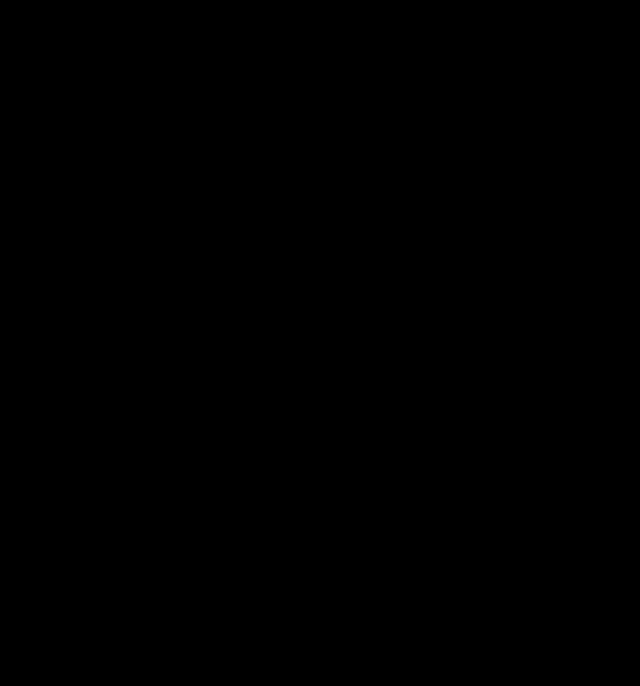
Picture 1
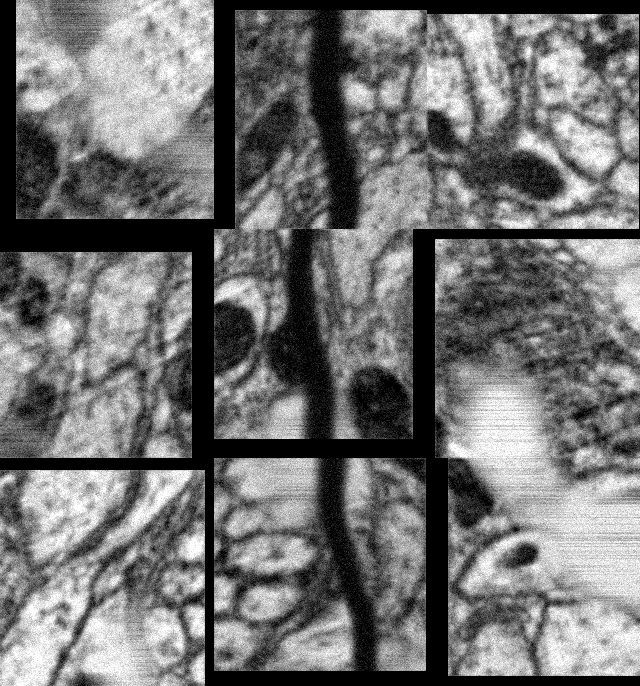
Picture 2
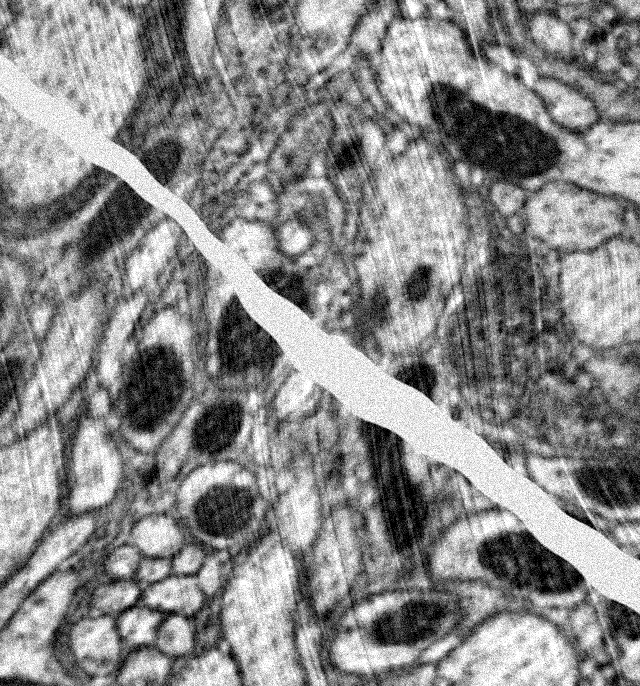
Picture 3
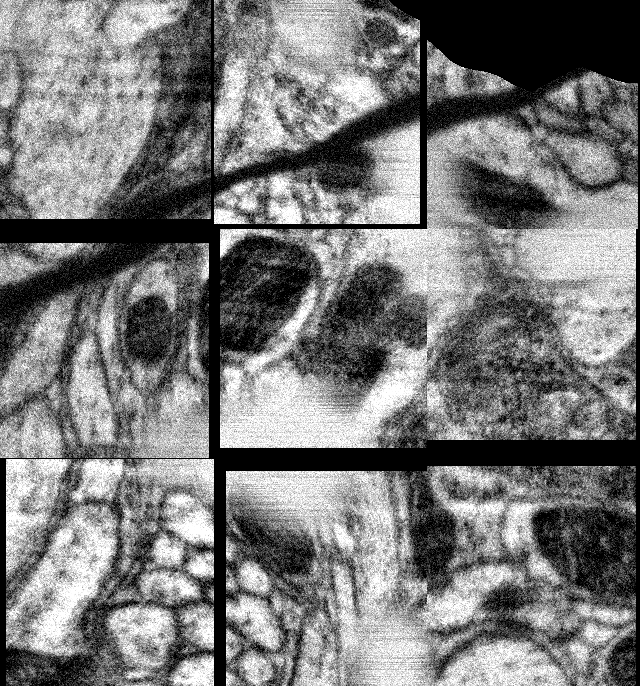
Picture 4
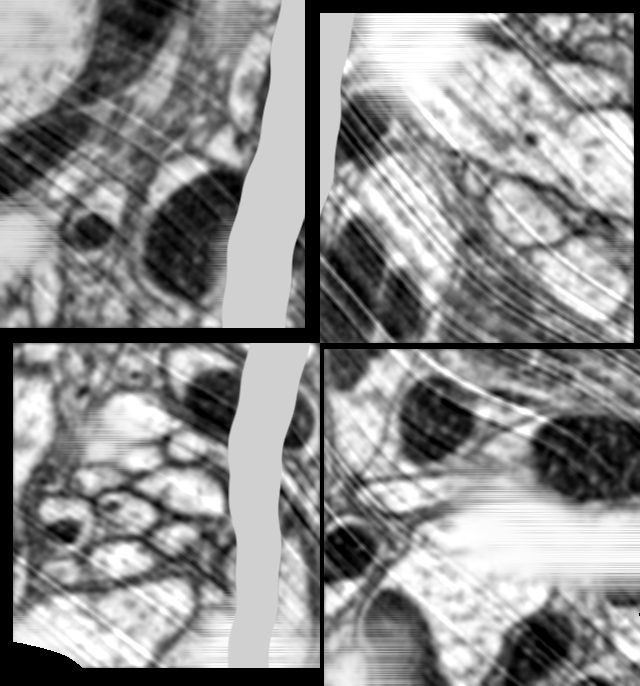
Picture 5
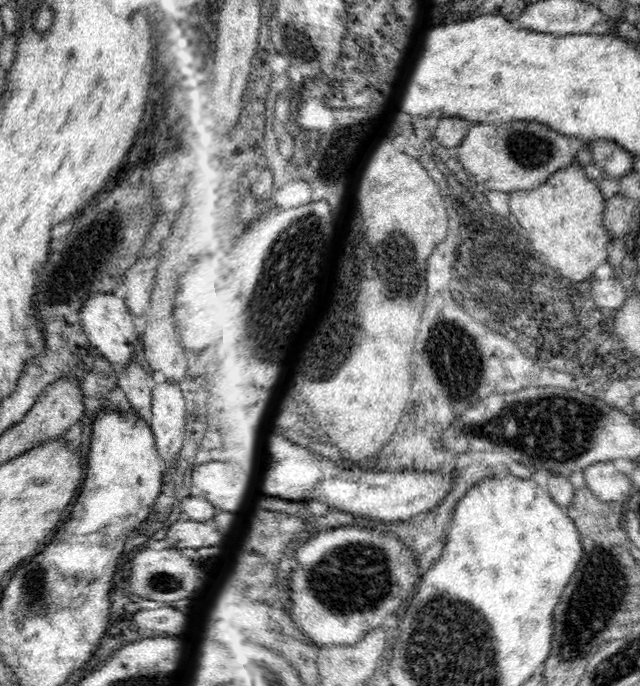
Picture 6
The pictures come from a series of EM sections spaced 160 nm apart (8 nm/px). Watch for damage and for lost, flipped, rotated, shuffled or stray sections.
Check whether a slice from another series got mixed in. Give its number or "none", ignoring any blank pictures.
none

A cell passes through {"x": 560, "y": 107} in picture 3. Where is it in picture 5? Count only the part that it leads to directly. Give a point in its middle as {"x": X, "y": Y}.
{"x": 584, "y": 85}

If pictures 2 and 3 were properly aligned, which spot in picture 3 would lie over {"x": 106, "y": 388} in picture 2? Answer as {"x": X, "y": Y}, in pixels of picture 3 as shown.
{"x": 58, "y": 393}

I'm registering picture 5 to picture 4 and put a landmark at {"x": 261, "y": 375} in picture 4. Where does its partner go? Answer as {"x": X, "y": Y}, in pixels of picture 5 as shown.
{"x": 212, "y": 306}

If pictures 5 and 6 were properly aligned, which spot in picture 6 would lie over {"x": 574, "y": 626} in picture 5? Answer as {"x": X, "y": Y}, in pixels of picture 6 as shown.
{"x": 623, "y": 578}

